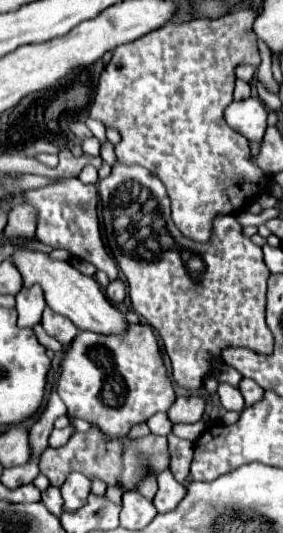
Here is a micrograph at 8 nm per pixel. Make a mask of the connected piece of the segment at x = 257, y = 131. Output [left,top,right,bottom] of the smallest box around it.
[225,98,267,142]

